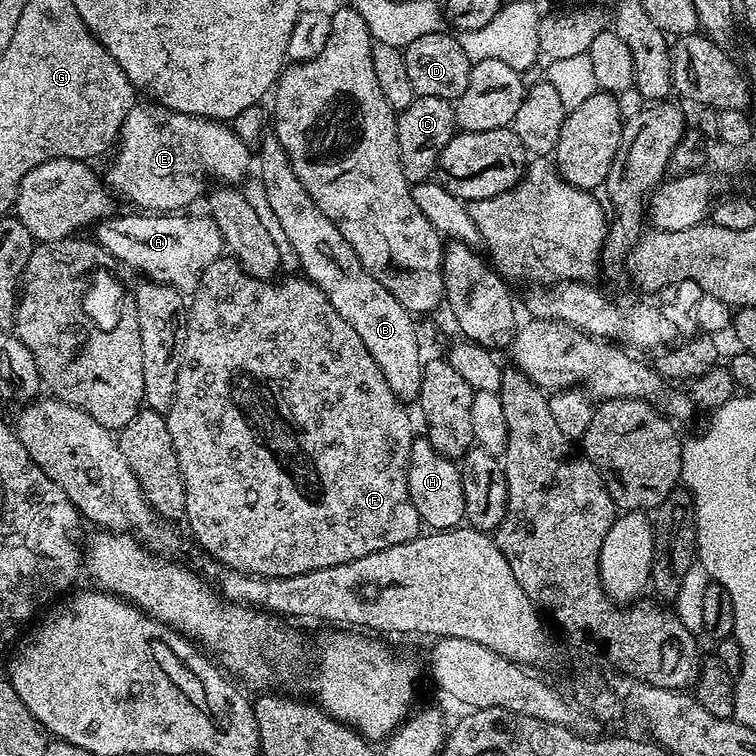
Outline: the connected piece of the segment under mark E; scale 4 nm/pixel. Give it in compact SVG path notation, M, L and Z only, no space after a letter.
M155 102L144 103L148 104L133 103L132 109L126 114L114 148L116 157L113 158L108 173L103 173L102 176L113 197L121 196L126 203L136 207L133 209L143 210L148 214L172 214L177 210L187 209L184 207L194 203L196 195L198 200L201 192L200 184L196 180L203 176L217 176L220 179L217 181L228 186L240 184L239 180L248 172L250 148L227 123L175 112Z

